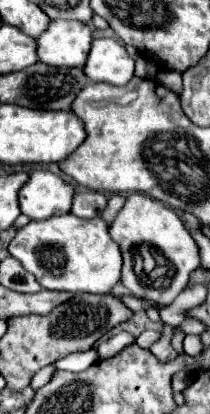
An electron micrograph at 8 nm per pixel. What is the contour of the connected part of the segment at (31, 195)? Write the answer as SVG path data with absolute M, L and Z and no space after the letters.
M36 170L20 188L20 210L30 220L46 220L52 216L68 214L74 188L50 170Z

